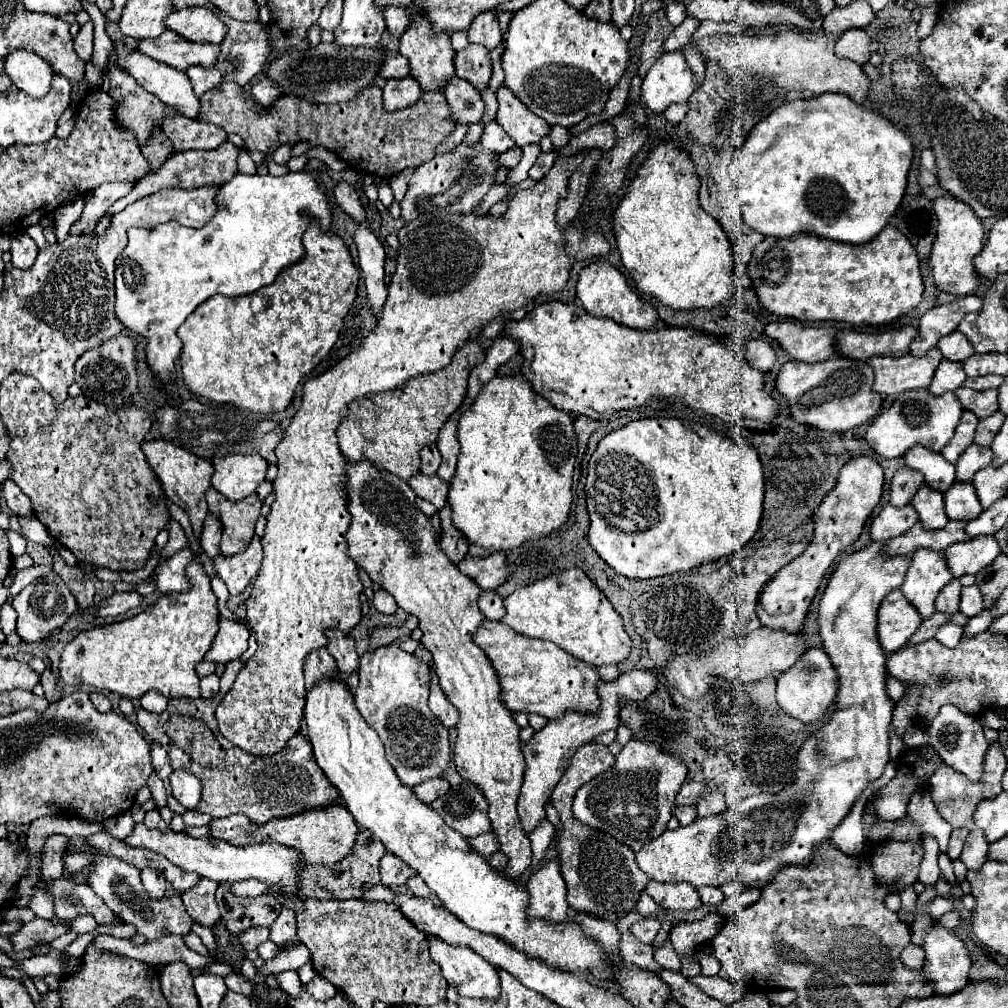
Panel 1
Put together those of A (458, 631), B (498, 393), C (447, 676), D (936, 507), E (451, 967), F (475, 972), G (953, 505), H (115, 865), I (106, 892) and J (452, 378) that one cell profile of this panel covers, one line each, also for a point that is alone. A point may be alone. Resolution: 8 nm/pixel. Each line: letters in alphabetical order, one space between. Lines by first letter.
A C
B
D
E F
G
H I
J

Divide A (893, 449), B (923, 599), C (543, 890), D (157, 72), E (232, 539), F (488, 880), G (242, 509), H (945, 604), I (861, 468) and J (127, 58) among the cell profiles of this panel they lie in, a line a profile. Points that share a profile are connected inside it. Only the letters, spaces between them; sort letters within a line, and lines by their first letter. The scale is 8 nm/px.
A
B
C
D J
E G
F
H
I

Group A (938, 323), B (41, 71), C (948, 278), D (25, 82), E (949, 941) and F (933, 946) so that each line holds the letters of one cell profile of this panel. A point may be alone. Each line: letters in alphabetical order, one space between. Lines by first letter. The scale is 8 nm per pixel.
A
B D
C
E F

